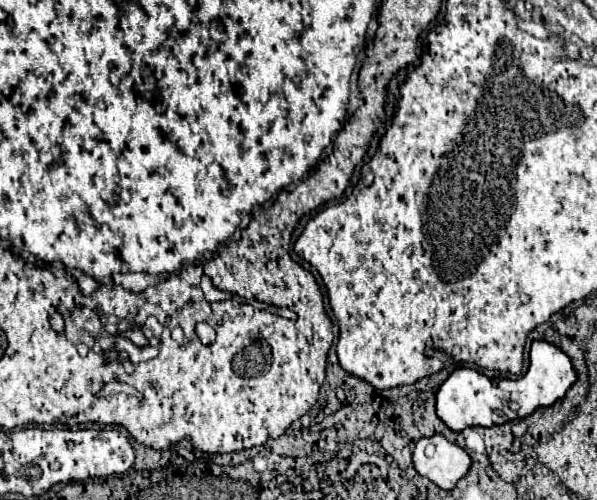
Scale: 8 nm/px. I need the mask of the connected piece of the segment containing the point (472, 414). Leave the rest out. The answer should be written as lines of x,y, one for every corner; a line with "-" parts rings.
535,340
531,344
529,354
531,354
529,370
521,378
515,378
515,380
507,380
507,378
493,380
471,368
453,370
451,376
439,386
435,394
437,416
451,430
461,432
471,426
505,424
515,418
523,418
541,406
551,406
559,398
563,398
565,392
571,388
571,384
577,380
569,356
545,340

